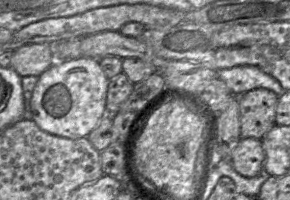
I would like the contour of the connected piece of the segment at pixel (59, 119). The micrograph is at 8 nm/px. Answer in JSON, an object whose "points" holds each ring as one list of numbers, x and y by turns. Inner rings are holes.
{"points":[[81,57,54,63,38,77,30,101,31,120,53,135,69,139,88,137,107,114,109,81,95,58]]}

